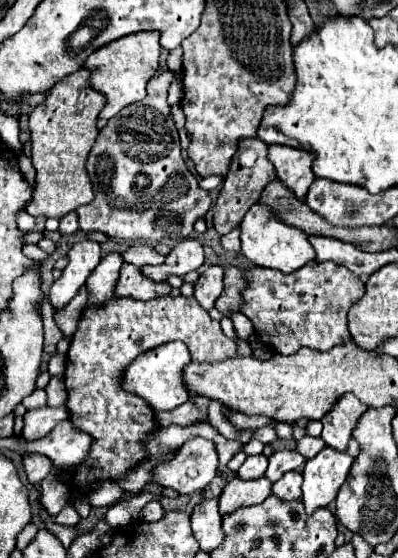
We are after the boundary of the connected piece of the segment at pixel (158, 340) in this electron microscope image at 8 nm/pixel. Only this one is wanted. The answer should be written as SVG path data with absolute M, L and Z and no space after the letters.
M164 296L164 298L154 298L148 302L140 302L140 300L132 300L132 298L116 298L116 300L110 300L108 304L104 304L102 308L90 308L82 314L78 330L76 330L76 334L70 342L70 350L66 354L64 384L66 384L66 392L68 392L66 408L70 414L70 422L78 430L90 434L92 448L82 464L60 472L60 480L68 486L68 492L72 498L86 496L90 486L100 480L114 482L114 480L124 478L134 466L138 466L142 460L146 460L146 450L142 450L142 446L146 440L150 440L150 434L154 434L154 430L156 430L154 410L140 396L126 392L122 388L122 378L134 358L138 358L140 354L144 354L156 346L162 346L162 344L174 342L174 340L186 342L190 348L190 354L196 362L220 362L220 360L228 360L228 358L236 356L234 340L224 336L220 322L212 320L210 314L196 302L196 298Z

